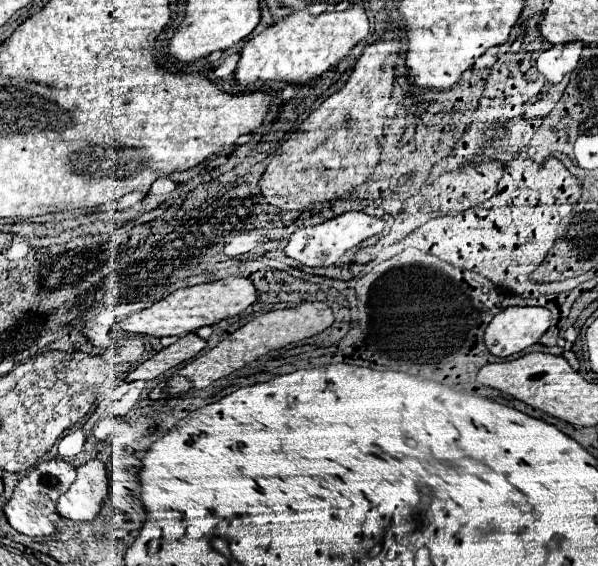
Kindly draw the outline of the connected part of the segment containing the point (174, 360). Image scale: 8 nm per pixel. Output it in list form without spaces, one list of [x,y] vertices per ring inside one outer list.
[[[189,333],[185,337],[181,337],[177,343],[165,347],[163,351],[159,351],[157,355],[153,355],[149,361],[141,363],[135,371],[131,371],[127,375],[127,381],[137,381],[137,379],[155,379],[159,377],[161,373],[165,373],[167,369],[173,369],[177,365],[183,365],[187,361],[191,361],[193,357],[197,357],[203,349],[205,349],[205,341],[195,335],[195,333]]]

